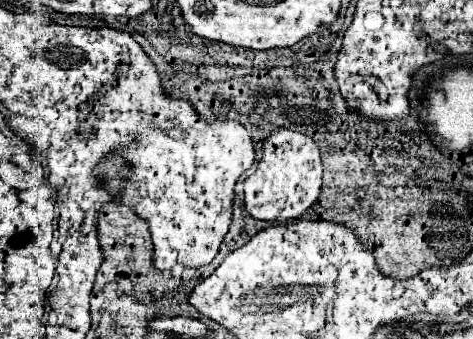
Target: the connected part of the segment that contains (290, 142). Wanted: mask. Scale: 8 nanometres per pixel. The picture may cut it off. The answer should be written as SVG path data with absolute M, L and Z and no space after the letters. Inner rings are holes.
M275 130L263 146L263 158L257 172L245 180L245 210L267 222L287 222L299 218L321 192L321 160L315 142L293 130Z

